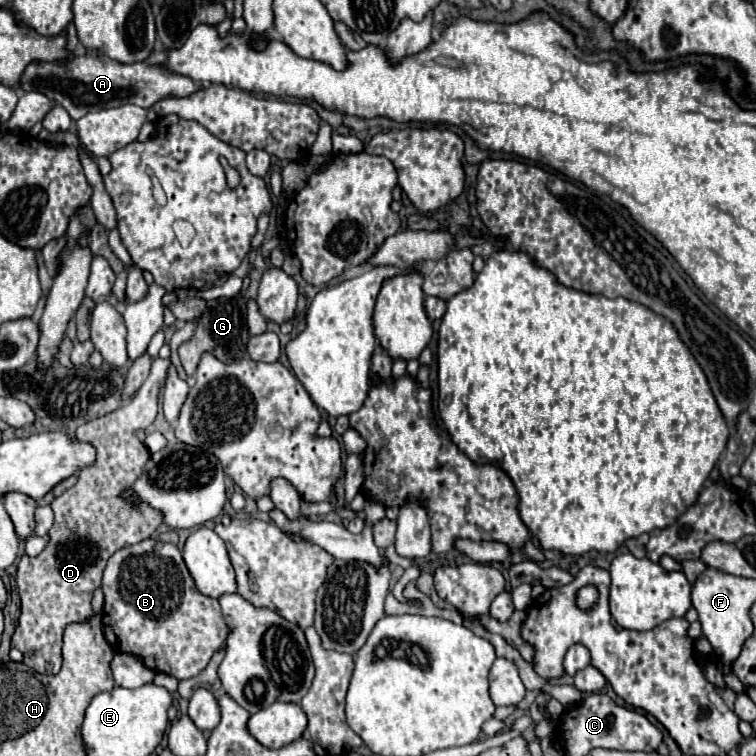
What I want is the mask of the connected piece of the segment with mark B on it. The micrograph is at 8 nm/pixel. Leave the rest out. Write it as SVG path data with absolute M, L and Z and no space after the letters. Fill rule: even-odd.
M146 538L134 546L114 552L108 560L102 578L104 592L104 634L116 652L126 652L140 656L148 668L174 676L176 680L186 680L200 674L212 654L226 642L228 626L222 618L218 602L204 596L194 586L194 580L182 560L182 552L174 544L164 544L154 538Z

